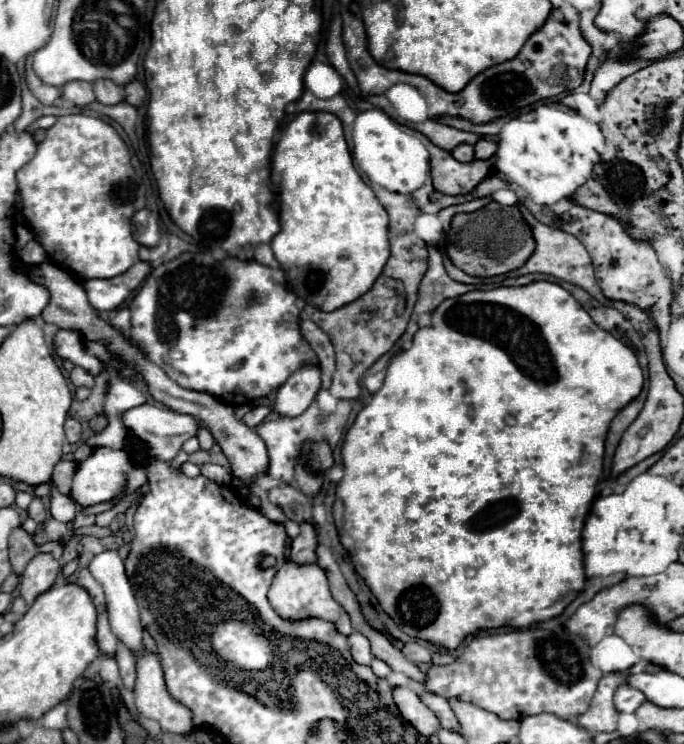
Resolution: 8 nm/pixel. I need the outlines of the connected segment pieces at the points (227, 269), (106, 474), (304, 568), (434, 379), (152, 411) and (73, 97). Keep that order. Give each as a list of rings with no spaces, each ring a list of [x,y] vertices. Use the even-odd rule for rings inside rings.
[[[184,253],[156,267],[132,299],[130,339],[180,387],[210,393],[216,399],[238,407],[252,399],[266,397],[298,367],[316,361],[316,353],[300,335],[300,309],[294,301],[296,295],[288,289],[282,269],[272,269],[258,261],[244,263],[234,257],[218,261],[210,253]]]
[[[98,447],[76,469],[72,491],[76,503],[90,507],[114,499],[124,489],[124,477],[130,473],[130,459],[126,451]]]
[[[286,561],[274,581],[272,587],[268,591],[268,599],[272,603],[272,607],[276,609],[278,615],[284,615],[288,619],[302,619],[304,615],[316,615],[328,621],[338,621],[340,613],[342,613],[342,605],[332,597],[330,587],[328,587],[328,577],[326,571],[318,565],[318,563],[294,563],[294,561]]]
[[[536,281],[522,287],[472,291],[456,299],[446,299],[436,307],[432,313],[432,325],[418,329],[412,349],[402,351],[392,359],[382,389],[372,395],[372,401],[358,413],[350,427],[342,445],[344,477],[336,487],[332,508],[340,543],[348,551],[356,573],[366,581],[380,607],[394,619],[400,631],[452,651],[468,635],[482,629],[526,629],[532,623],[558,617],[576,599],[586,583],[582,527],[594,503],[596,485],[602,475],[606,431],[616,413],[640,395],[642,385],[644,375],[634,351],[608,335],[608,331],[596,327],[590,315],[558,283]],[[466,515],[476,515],[476,519],[468,519],[468,523],[452,523],[452,519],[466,519]]]
[[[144,403],[144,405],[134,407],[128,413],[124,413],[124,425],[126,425],[126,429],[130,429],[138,439],[142,439],[148,445],[148,451],[154,459],[162,459],[162,461],[170,461],[180,451],[182,443],[190,437],[196,437],[198,429],[204,427],[192,415],[182,415],[172,409],[158,407],[154,403]]]
[[[70,81],[62,87],[62,99],[76,107],[82,107],[82,105],[92,103],[96,97],[94,97],[92,85],[88,81]]]

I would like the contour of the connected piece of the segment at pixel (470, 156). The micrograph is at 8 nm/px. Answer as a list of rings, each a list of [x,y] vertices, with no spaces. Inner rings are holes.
[[[462,143],[460,147],[456,147],[456,149],[452,151],[452,157],[458,159],[460,163],[472,163],[472,161],[474,161],[474,147]]]

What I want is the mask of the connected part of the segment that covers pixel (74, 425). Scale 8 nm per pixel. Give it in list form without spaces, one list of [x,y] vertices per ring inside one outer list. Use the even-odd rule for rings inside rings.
[[[66,419],[66,439],[68,439],[68,443],[78,443],[80,441],[80,435],[82,435],[82,427],[80,427],[80,423],[76,421],[76,419]]]

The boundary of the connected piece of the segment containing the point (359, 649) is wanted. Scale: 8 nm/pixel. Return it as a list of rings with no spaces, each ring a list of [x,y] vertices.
[[[352,631],[348,635],[348,647],[350,647],[354,661],[360,663],[360,665],[370,665],[370,661],[374,659],[374,655],[370,651],[370,643],[360,631]]]

